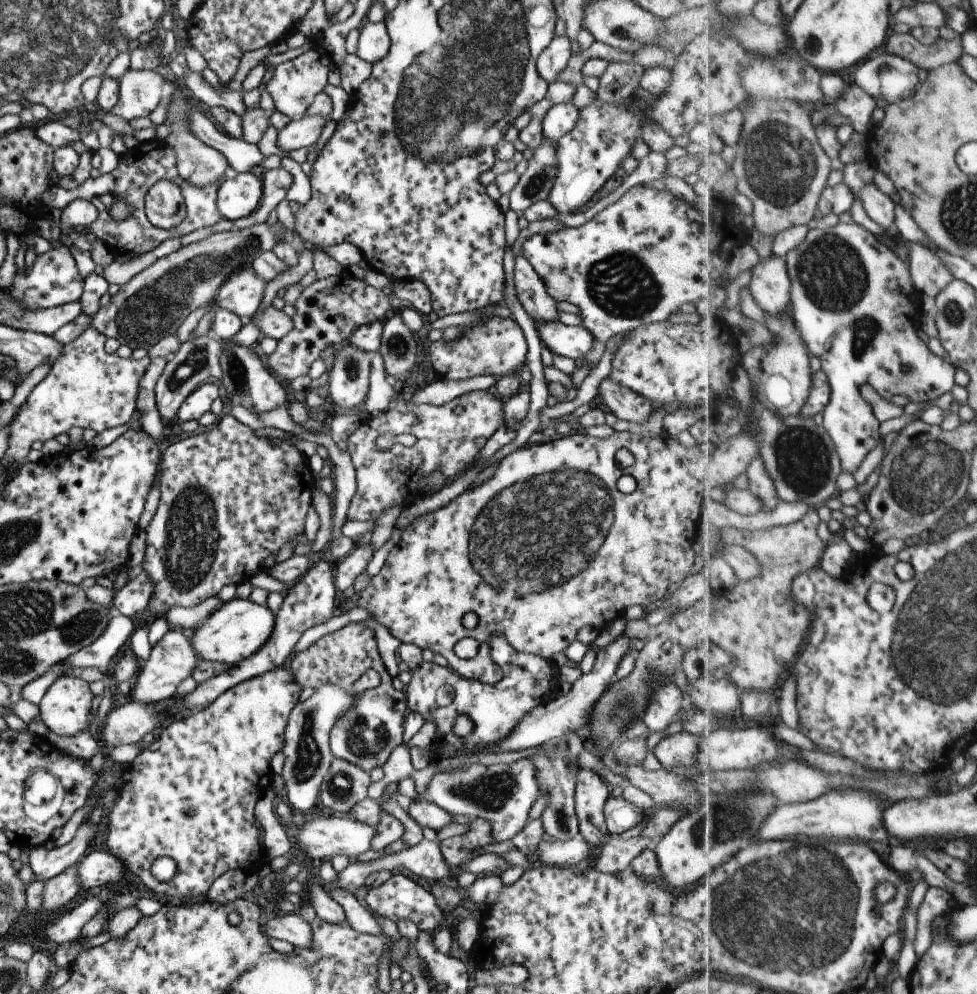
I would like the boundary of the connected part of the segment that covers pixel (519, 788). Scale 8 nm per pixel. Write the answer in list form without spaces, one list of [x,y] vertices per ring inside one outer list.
[[[521,755],[512,764],[472,764],[471,766],[448,767],[446,772],[436,774],[424,796],[450,814],[464,814],[484,818],[492,826],[494,843],[506,842],[521,832],[530,818],[530,809],[540,796],[538,770],[530,758]]]

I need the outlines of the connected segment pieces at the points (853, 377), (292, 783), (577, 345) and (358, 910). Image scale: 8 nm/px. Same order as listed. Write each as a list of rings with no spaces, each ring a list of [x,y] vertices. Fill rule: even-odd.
[[[854,221],[839,222],[833,227],[820,224],[810,231],[800,248],[790,252],[788,266],[793,280],[792,304],[796,324],[810,348],[810,354],[822,358],[824,370],[832,382],[832,402],[823,412],[824,425],[836,442],[844,472],[858,472],[866,456],[884,436],[882,423],[874,414],[874,406],[861,396],[862,386],[871,384],[887,400],[903,394],[911,402],[933,403],[956,388],[959,369],[951,360],[936,356],[918,334],[916,322],[922,318],[922,305],[918,306],[920,293],[914,284],[910,262],[902,260],[892,247],[884,244],[865,226]]]
[[[370,669],[354,682],[351,691],[342,690],[333,684],[321,685],[310,698],[298,703],[292,709],[281,750],[285,757],[281,774],[286,784],[284,794],[292,808],[304,812],[316,804],[324,776],[335,757],[329,747],[330,732],[335,722],[356,704],[356,698],[364,690],[376,688],[378,684],[380,684],[378,672]]]
[[[560,321],[534,322],[536,332],[544,346],[554,355],[576,360],[592,350],[594,336],[584,325],[570,326]]]
[[[332,888],[329,895],[342,906],[346,920],[354,930],[372,935],[383,934],[381,927],[362,904],[360,896],[354,896],[342,888]]]

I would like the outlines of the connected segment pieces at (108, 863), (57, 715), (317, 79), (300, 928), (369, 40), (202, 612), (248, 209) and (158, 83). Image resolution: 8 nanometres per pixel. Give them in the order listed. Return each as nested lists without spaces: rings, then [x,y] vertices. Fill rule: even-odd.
[[[95,850],[84,856],[78,866],[80,886],[84,889],[104,889],[122,881],[126,868],[112,852]]]
[[[60,675],[46,690],[39,704],[45,730],[61,736],[74,736],[90,726],[94,695],[89,684],[73,675]]]
[[[314,46],[294,59],[275,66],[274,75],[264,87],[273,98],[276,111],[286,114],[292,120],[298,119],[307,113],[314,98],[324,90],[332,68],[333,64],[327,60],[327,55]]]
[[[297,912],[270,919],[263,928],[268,937],[273,936],[280,940],[287,940],[295,948],[312,946],[312,929]]]
[[[384,21],[377,23],[368,22],[360,30],[358,48],[355,54],[362,60],[374,64],[382,60],[391,47],[391,38]]]
[[[214,596],[192,608],[173,607],[165,612],[166,620],[168,620],[170,629],[180,629],[190,634],[194,630],[198,630],[202,626],[202,622],[222,605],[223,603],[218,600],[218,596]]]
[[[251,172],[238,173],[235,178],[221,181],[216,206],[219,213],[234,221],[250,216],[260,204],[262,181]]]
[[[128,68],[119,82],[119,100],[111,113],[128,122],[134,118],[148,117],[158,106],[170,78],[167,71]]]

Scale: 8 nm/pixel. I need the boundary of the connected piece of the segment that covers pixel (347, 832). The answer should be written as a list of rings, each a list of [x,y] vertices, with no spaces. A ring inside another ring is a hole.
[[[328,812],[324,818],[315,818],[306,821],[293,834],[300,845],[300,850],[308,854],[312,860],[326,861],[335,855],[360,856],[371,848],[370,842],[376,836],[376,828],[365,822],[358,822],[350,815],[339,815]]]

